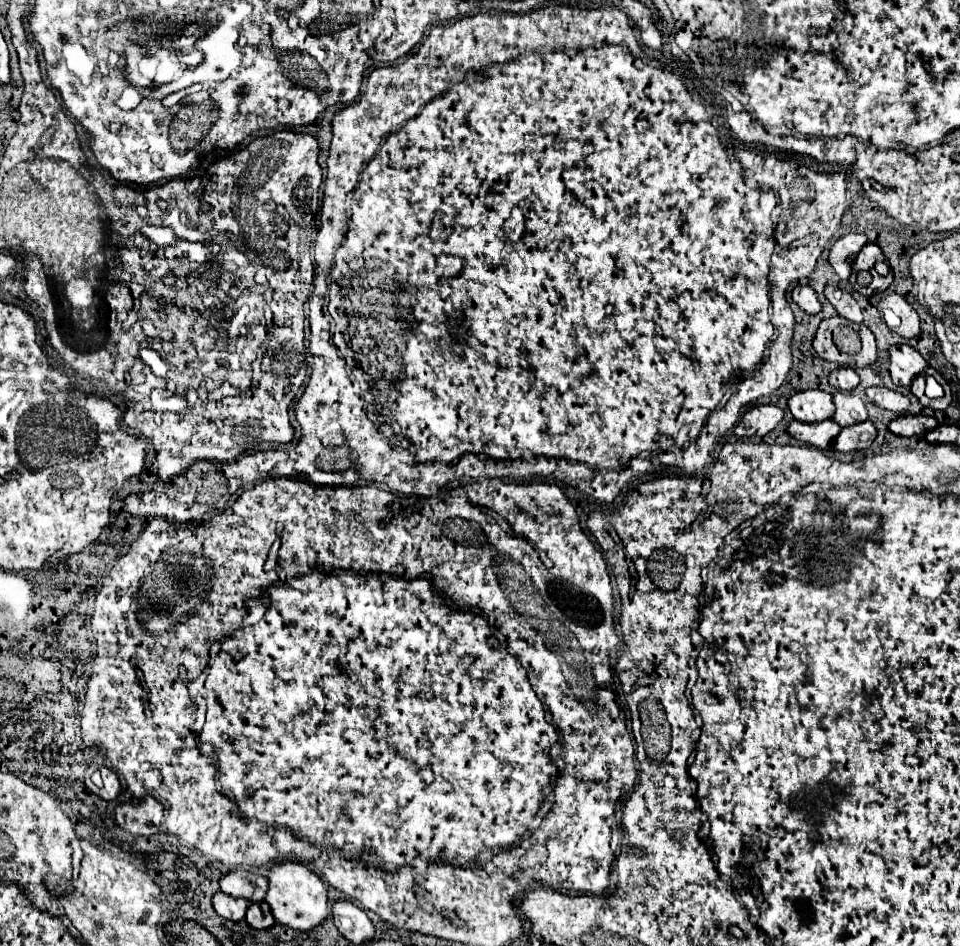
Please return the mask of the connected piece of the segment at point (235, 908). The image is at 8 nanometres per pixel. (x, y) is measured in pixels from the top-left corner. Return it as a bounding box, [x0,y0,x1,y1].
[212,892,248,922]

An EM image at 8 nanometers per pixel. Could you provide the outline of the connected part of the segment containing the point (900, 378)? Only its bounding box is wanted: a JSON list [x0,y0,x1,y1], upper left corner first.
[888,344,928,386]

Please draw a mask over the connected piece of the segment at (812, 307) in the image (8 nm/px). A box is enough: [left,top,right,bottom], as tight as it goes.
[792,286,820,314]

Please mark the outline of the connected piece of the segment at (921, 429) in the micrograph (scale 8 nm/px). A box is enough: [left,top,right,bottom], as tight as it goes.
[888,414,938,436]

